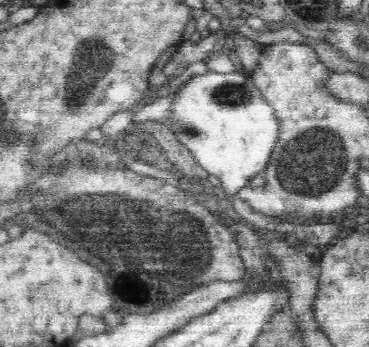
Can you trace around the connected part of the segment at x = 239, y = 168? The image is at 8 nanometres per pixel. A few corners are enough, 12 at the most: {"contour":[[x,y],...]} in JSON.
{"contour":[[251,74],[173,94],[169,129],[226,196],[266,170],[279,119]]}

